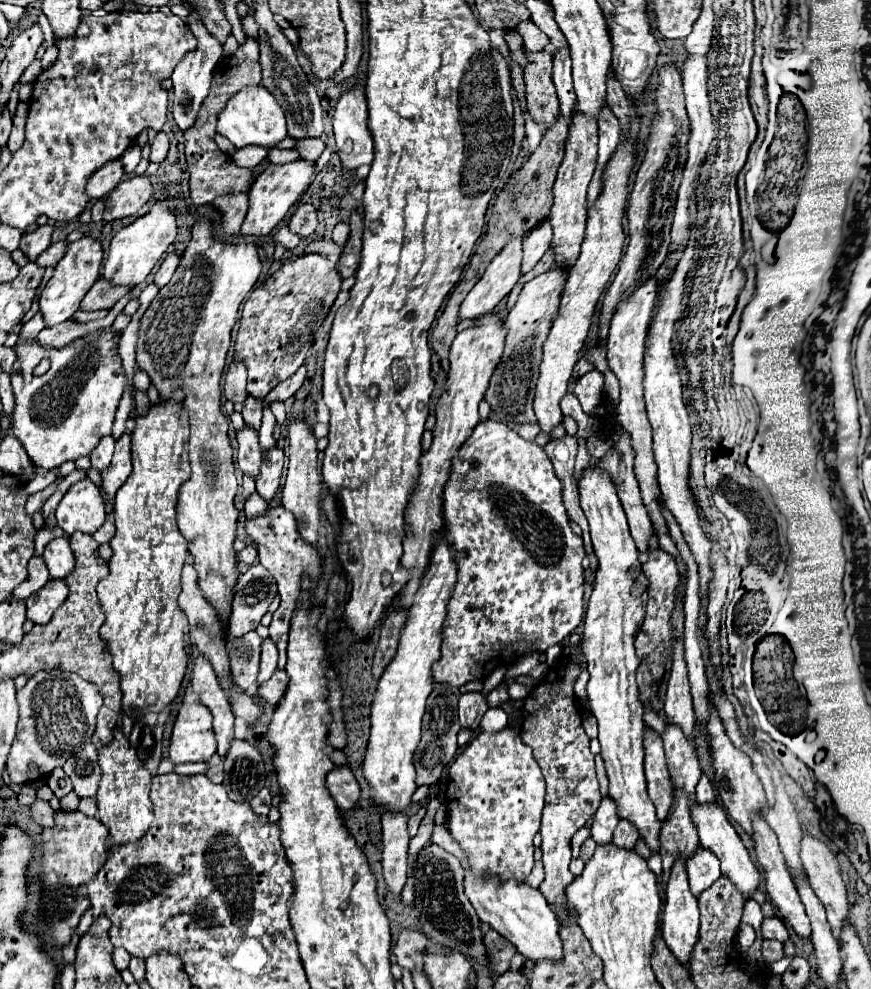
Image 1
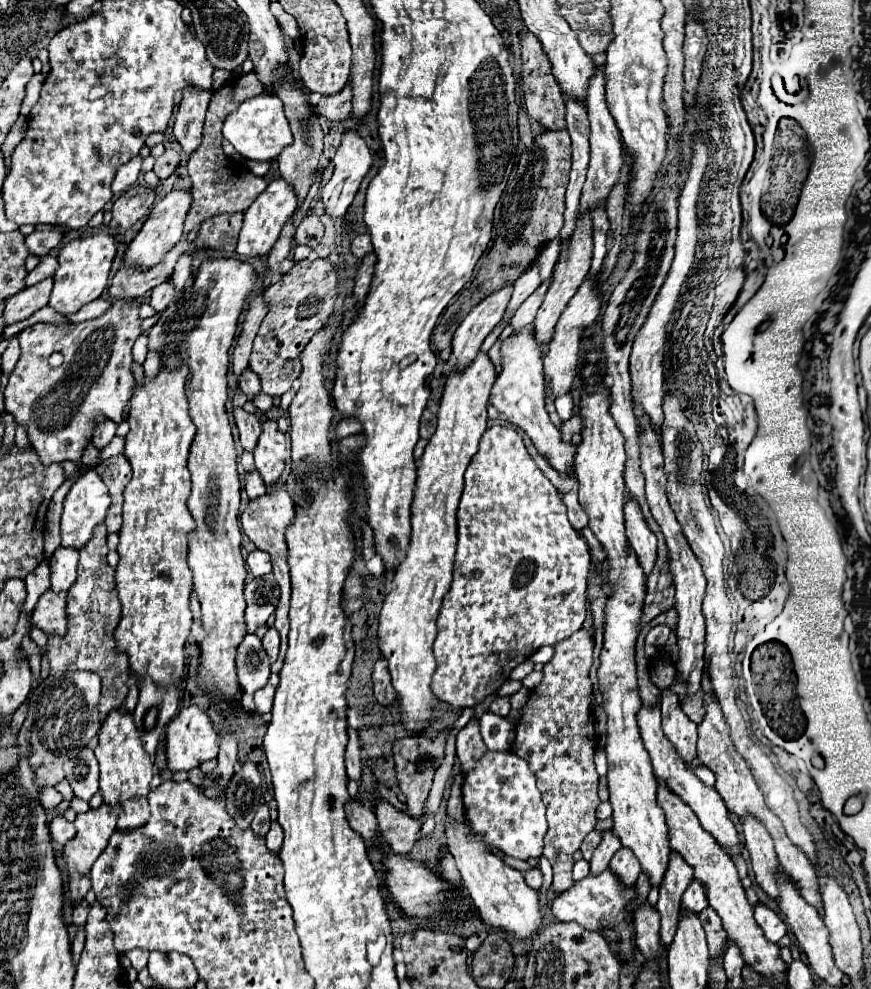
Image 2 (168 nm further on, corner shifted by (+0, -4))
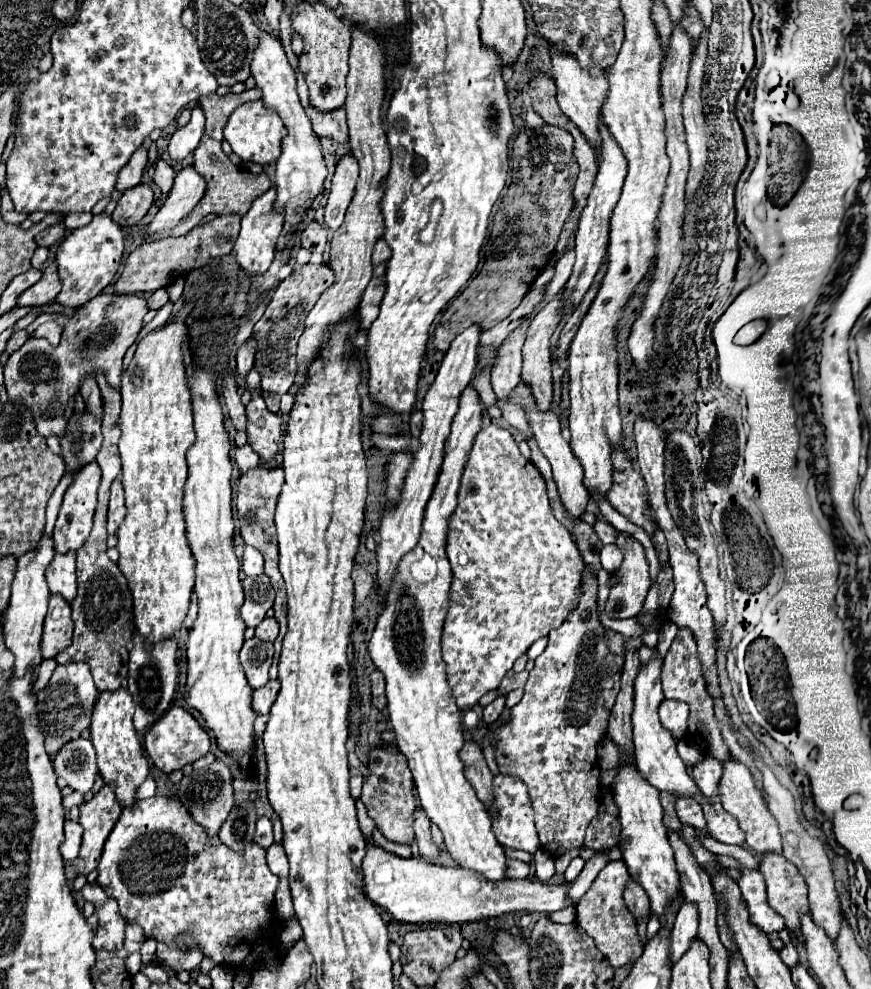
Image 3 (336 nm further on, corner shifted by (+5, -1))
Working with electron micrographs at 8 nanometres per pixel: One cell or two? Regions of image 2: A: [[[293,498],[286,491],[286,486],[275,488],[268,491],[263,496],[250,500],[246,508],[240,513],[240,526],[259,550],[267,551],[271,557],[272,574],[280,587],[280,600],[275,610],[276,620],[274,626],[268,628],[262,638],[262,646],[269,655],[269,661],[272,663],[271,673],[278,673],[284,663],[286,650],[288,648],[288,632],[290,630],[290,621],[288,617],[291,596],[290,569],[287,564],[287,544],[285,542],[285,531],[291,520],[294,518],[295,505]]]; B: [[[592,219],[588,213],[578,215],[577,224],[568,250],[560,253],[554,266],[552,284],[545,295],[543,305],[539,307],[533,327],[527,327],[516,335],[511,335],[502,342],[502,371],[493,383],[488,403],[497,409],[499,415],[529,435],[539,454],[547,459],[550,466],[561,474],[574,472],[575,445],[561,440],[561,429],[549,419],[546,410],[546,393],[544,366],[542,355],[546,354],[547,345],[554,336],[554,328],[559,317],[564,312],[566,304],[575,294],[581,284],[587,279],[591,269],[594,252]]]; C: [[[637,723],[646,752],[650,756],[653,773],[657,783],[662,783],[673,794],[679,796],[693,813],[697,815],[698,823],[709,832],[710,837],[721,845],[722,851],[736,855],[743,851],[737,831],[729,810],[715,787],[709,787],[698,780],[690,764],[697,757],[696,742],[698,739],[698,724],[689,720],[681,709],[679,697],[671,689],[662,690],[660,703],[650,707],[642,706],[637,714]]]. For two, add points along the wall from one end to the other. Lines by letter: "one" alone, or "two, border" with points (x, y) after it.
A: two, border (273, 627), (279, 635), (279, 651), (273, 663)
B: two, border (533, 327), (534, 341), (542, 354)
C: two, border (659, 704), (662, 732), (676, 753), (688, 765)

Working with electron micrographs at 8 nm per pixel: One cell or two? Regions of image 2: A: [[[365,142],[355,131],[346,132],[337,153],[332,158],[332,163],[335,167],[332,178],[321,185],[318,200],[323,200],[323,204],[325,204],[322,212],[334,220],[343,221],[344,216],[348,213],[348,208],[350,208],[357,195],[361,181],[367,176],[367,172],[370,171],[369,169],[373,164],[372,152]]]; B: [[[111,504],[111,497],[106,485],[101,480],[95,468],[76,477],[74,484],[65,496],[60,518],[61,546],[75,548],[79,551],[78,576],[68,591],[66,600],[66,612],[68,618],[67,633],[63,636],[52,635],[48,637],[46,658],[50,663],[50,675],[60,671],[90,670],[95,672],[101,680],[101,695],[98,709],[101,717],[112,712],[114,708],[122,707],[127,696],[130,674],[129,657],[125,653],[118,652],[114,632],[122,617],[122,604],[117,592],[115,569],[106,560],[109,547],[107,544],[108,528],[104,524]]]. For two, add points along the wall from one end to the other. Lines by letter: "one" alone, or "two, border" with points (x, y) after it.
A: one
B: two, border (103, 523), (101, 522), (92, 531), (89, 539), (79, 550)

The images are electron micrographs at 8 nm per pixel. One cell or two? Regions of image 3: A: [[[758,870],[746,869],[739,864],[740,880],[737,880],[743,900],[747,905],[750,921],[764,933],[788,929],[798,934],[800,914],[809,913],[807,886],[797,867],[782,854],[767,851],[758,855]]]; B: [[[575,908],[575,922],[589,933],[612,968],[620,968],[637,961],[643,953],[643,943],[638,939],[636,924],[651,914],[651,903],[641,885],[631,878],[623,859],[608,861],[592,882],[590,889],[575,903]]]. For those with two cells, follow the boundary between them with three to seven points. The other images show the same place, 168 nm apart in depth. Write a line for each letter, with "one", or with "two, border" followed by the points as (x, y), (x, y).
A: two, border (759, 870), (763, 878), (767, 902), (784, 919), (785, 927)
B: two, border (631, 878), (623, 891), (622, 897), (625, 906), (636, 921)

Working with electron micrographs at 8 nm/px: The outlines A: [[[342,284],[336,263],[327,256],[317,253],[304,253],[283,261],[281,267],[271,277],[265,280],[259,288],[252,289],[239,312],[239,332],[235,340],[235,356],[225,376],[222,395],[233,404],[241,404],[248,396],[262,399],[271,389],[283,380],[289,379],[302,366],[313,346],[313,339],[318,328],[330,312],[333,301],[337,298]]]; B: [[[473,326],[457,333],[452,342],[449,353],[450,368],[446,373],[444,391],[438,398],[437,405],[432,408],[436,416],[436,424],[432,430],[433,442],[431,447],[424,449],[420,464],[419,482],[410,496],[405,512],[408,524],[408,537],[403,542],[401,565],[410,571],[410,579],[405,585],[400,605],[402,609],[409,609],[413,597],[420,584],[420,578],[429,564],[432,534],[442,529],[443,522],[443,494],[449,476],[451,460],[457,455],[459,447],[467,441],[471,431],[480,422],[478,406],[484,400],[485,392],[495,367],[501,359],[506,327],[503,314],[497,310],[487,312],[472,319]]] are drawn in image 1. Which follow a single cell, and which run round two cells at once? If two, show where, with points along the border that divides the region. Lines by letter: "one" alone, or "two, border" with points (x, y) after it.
A: two, border (233, 360), (239, 362), (245, 368), (247, 375), (245, 390), (248, 395)
B: one

